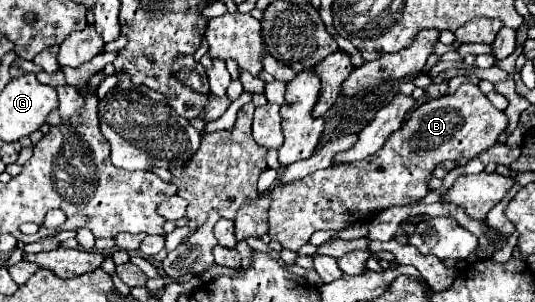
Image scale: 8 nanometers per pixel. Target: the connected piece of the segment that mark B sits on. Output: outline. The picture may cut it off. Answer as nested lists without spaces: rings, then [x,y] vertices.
[[[463,83],[455,93],[415,109],[405,127],[395,131],[375,155],[369,155],[359,163],[331,165],[287,187],[275,185],[271,189],[273,201],[267,217],[267,235],[279,241],[285,249],[299,251],[301,245],[309,243],[309,237],[315,231],[339,231],[367,219],[379,209],[417,203],[427,195],[427,181],[437,163],[445,159],[479,157],[497,143],[507,125],[507,115],[495,109],[477,85]]]

